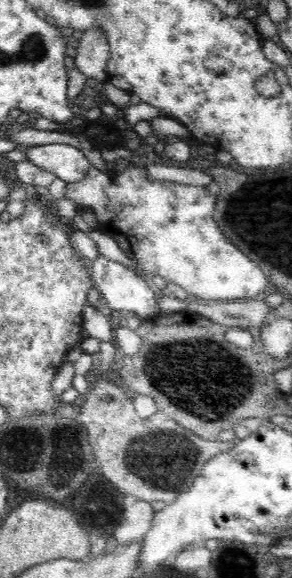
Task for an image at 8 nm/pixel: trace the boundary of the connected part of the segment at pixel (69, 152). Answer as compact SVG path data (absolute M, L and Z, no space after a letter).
M67 143L29 147L26 150L26 160L47 172L52 172L66 184L83 180L93 167L81 150Z

